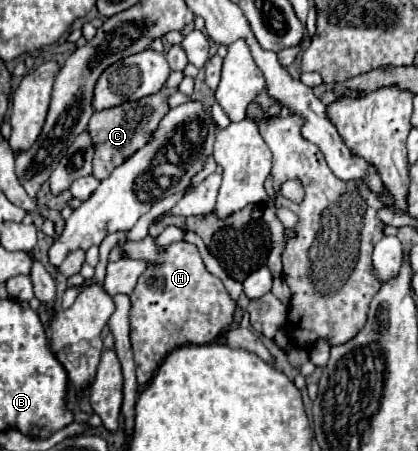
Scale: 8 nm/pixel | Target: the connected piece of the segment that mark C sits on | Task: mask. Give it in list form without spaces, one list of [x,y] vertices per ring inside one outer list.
[[[154,93],[148,97],[142,97],[138,101],[128,101],[118,107],[110,107],[104,111],[96,111],[90,117],[88,133],[92,137],[94,145],[94,177],[98,181],[104,181],[110,177],[110,173],[122,165],[128,157],[132,157],[138,149],[142,149],[146,143],[154,139],[154,131],[158,129],[162,117],[170,111],[168,97],[164,93]]]

